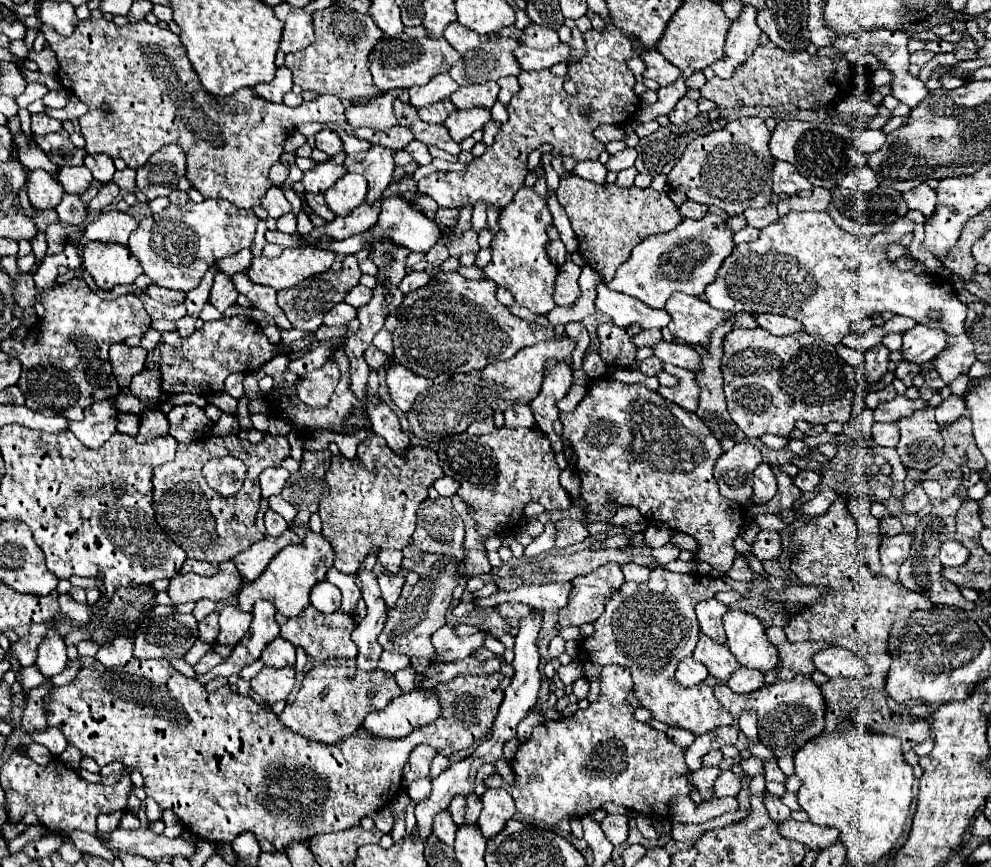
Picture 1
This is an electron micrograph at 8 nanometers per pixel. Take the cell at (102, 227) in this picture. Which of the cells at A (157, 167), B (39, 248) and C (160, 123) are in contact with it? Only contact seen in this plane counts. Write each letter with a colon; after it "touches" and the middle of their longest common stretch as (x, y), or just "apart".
A: apart
B: apart
C: apart

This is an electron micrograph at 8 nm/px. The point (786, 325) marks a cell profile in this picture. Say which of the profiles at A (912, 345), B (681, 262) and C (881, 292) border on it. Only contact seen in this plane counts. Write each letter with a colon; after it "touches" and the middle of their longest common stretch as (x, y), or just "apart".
A: apart
B: apart
C: touches (785, 315)

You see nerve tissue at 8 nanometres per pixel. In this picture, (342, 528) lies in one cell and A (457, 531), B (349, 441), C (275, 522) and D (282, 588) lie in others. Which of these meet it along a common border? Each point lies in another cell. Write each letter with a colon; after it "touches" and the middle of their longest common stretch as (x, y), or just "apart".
A: touches (415, 519)
B: touches (357, 448)
C: apart
D: touches (332, 546)

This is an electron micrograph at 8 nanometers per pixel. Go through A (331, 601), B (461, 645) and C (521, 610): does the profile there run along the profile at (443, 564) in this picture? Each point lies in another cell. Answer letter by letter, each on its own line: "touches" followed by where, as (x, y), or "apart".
A: apart
B: touches (432, 643)
C: apart

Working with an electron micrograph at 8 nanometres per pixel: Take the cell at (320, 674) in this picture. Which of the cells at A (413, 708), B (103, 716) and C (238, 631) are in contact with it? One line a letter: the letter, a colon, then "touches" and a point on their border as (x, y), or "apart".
A: touches (379, 709)
B: touches (309, 738)
C: apart

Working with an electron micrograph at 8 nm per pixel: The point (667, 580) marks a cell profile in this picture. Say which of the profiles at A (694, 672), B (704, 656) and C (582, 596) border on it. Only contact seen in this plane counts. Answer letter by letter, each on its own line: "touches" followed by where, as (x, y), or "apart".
A: touches (678, 680)
B: touches (695, 644)
C: touches (608, 599)

